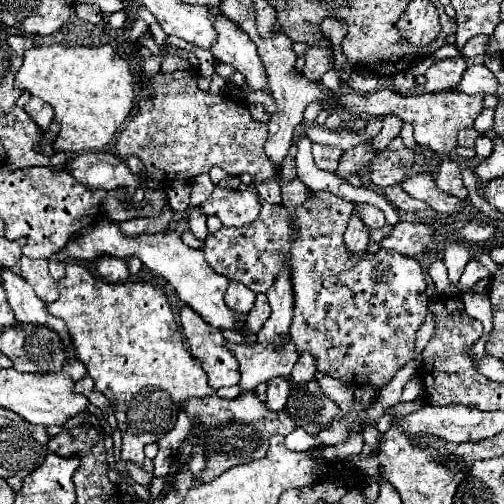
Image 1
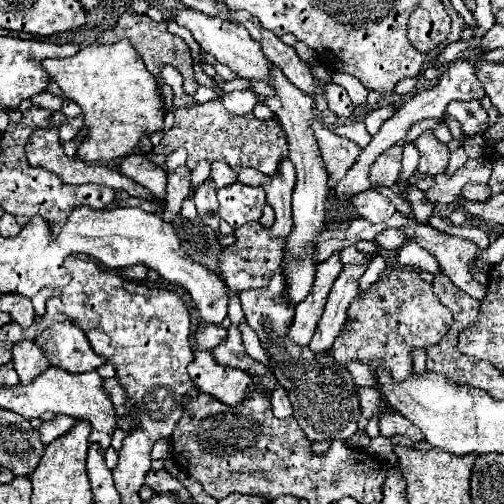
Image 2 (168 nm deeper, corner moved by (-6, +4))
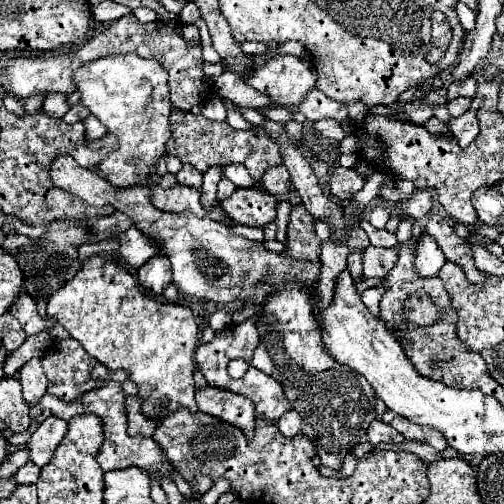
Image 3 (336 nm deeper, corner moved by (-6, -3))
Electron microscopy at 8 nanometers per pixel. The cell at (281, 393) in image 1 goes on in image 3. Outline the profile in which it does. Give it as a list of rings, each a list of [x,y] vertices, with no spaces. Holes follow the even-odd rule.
[[[290,410],[290,412],[284,412],[280,416],[280,420],[276,420],[276,426],[280,428],[280,432],[284,436],[296,436],[300,432],[300,416],[296,410]]]

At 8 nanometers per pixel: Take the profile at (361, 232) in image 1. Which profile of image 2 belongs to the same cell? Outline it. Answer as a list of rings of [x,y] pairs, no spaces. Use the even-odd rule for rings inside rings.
[[[346,265],[338,279],[334,281],[334,287],[330,291],[328,303],[324,307],[322,319],[318,321],[316,333],[310,341],[310,349],[314,351],[330,351],[334,339],[340,333],[340,327],[344,325],[348,317],[348,307],[358,295],[358,279],[366,271],[366,265]]]

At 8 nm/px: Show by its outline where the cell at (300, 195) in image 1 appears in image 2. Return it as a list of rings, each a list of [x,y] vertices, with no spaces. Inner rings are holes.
[[[274,67],[274,81],[272,87],[276,91],[276,97],[266,97],[264,103],[276,113],[286,137],[288,137],[288,159],[296,167],[296,187],[292,195],[292,215],[294,215],[294,229],[288,237],[286,245],[286,257],[284,257],[284,267],[286,267],[286,283],[288,283],[288,297],[292,303],[300,303],[314,281],[314,269],[316,263],[312,261],[312,249],[316,235],[324,231],[324,219],[326,219],[326,199],[328,199],[328,175],[326,175],[326,163],[320,155],[320,145],[318,139],[312,133],[312,119],[314,119],[314,99],[310,95],[304,95],[300,89],[296,89],[284,73]]]

